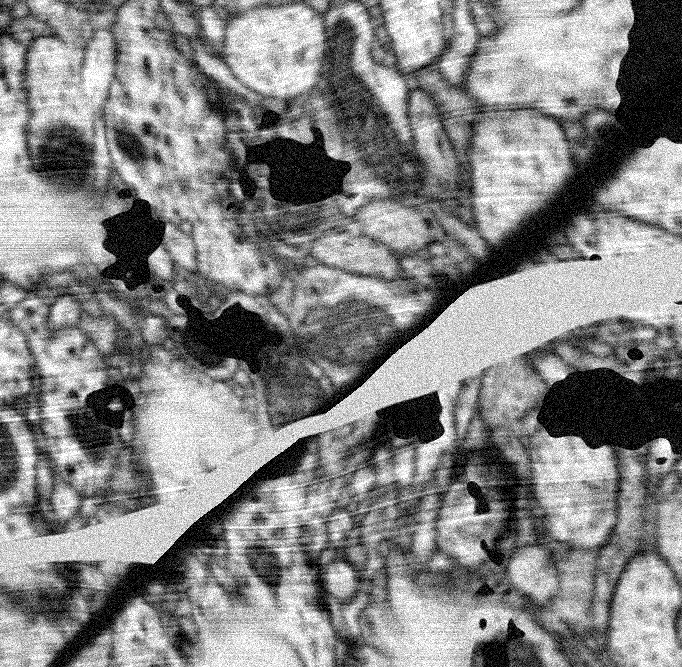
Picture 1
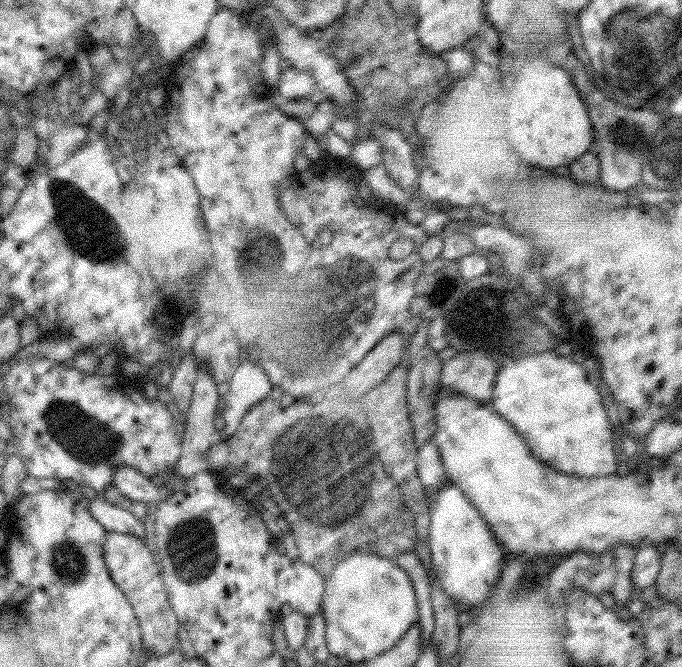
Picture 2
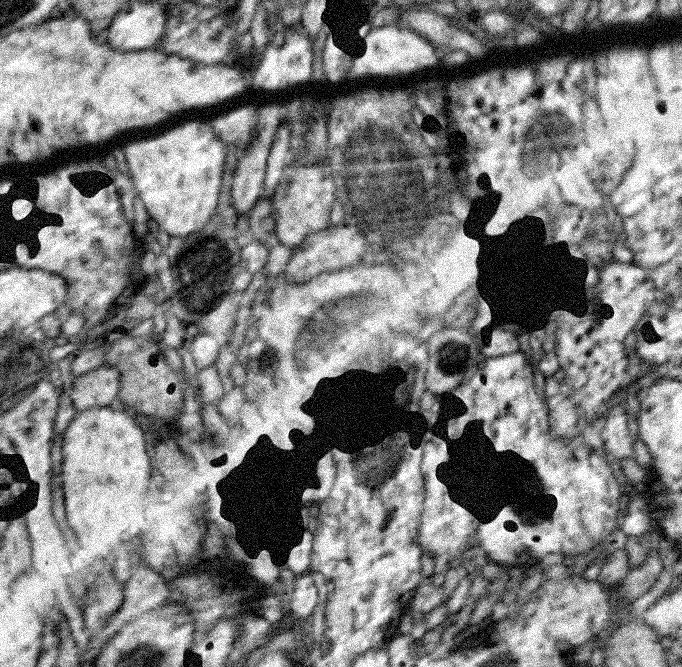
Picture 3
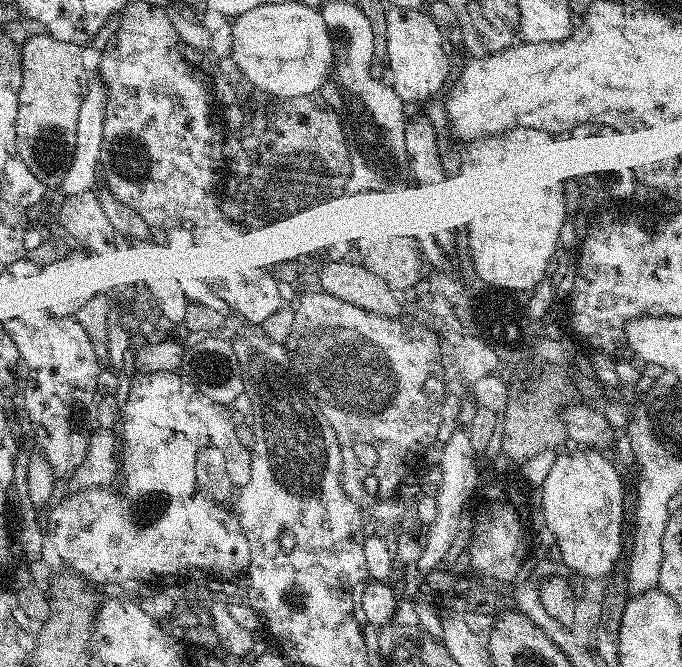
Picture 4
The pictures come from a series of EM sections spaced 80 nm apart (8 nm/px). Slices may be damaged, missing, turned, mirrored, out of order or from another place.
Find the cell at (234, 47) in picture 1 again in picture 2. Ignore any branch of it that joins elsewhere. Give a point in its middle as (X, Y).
(368, 602)

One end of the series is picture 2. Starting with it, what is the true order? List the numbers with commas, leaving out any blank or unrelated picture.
2, 3, 4, 1

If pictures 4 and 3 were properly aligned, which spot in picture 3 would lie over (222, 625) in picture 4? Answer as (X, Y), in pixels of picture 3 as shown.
(449, 602)

